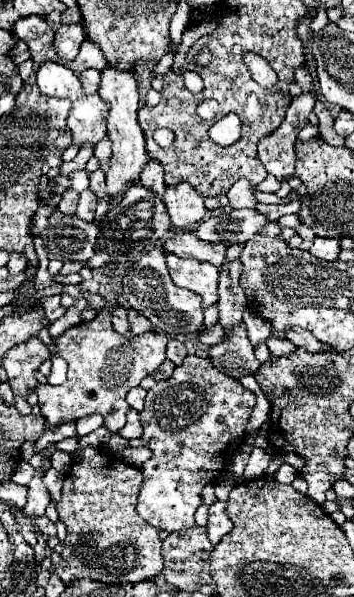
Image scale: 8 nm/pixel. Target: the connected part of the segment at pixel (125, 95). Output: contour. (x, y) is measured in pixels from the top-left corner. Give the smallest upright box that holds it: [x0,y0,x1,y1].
[98,67,150,199]

